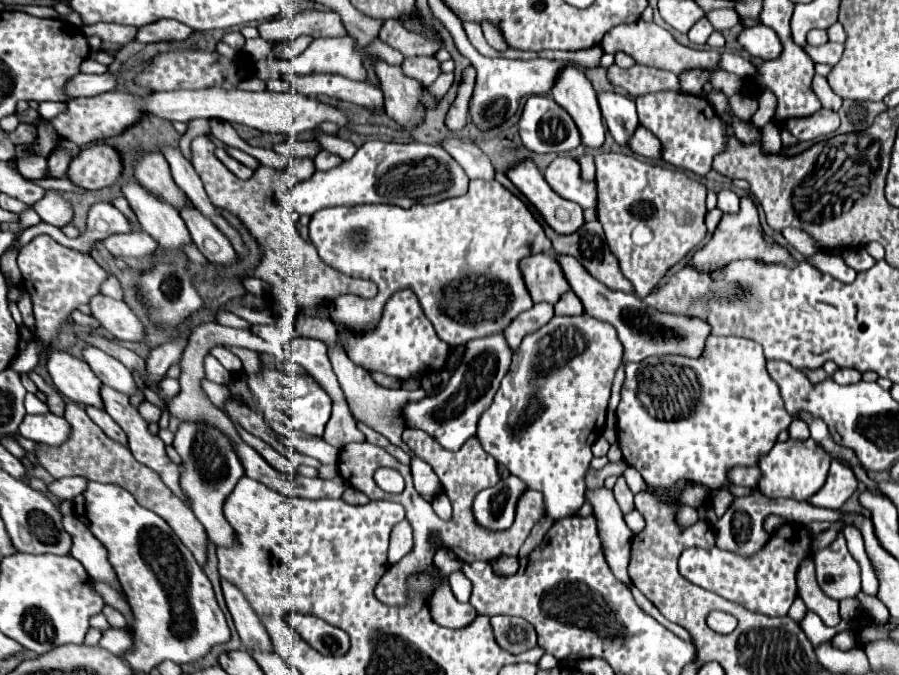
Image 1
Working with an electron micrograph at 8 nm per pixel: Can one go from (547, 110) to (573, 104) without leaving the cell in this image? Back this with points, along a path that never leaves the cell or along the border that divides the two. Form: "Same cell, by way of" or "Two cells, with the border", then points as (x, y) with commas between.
Two cells, with the border (548, 94), (557, 105), (562, 106), (573, 118), (582, 137), (582, 146)

